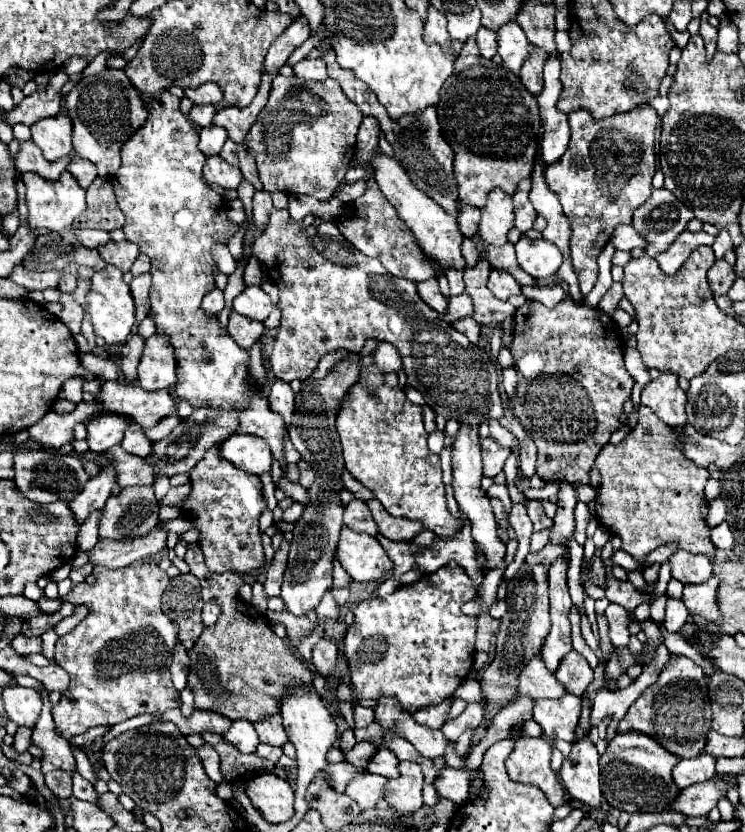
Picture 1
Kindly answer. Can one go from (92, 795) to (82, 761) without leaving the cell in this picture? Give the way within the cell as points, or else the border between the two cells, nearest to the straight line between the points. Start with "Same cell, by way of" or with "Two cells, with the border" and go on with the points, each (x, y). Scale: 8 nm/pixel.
Two cells, with the border (76, 770), (79, 772), (79, 775), (83, 777), (83, 779), (89, 780), (89, 783), (94, 784)

